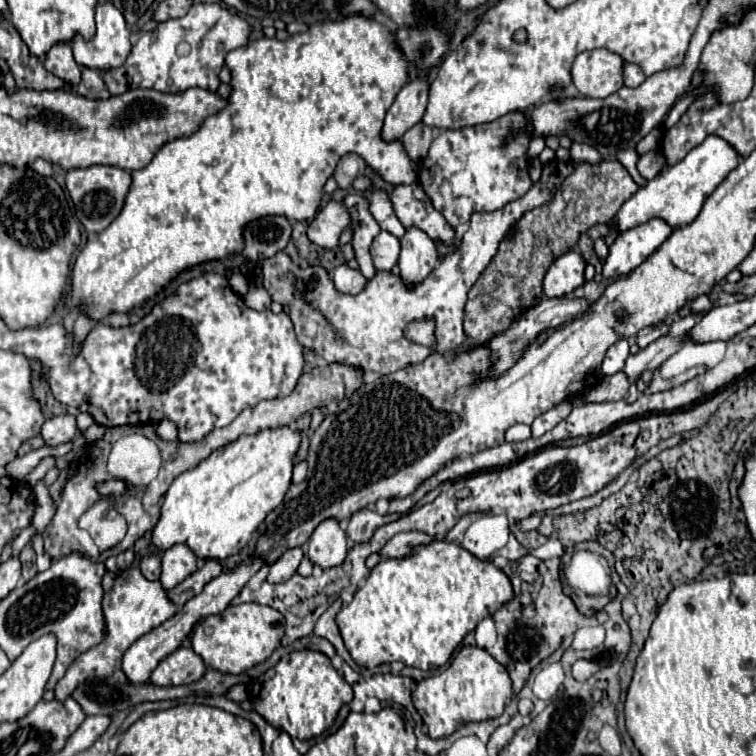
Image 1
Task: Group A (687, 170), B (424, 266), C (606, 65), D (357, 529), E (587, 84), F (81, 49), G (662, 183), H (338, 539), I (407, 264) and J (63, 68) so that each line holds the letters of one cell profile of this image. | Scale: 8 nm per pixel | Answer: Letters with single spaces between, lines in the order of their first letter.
A G
B I
C E
D
F
H
J

